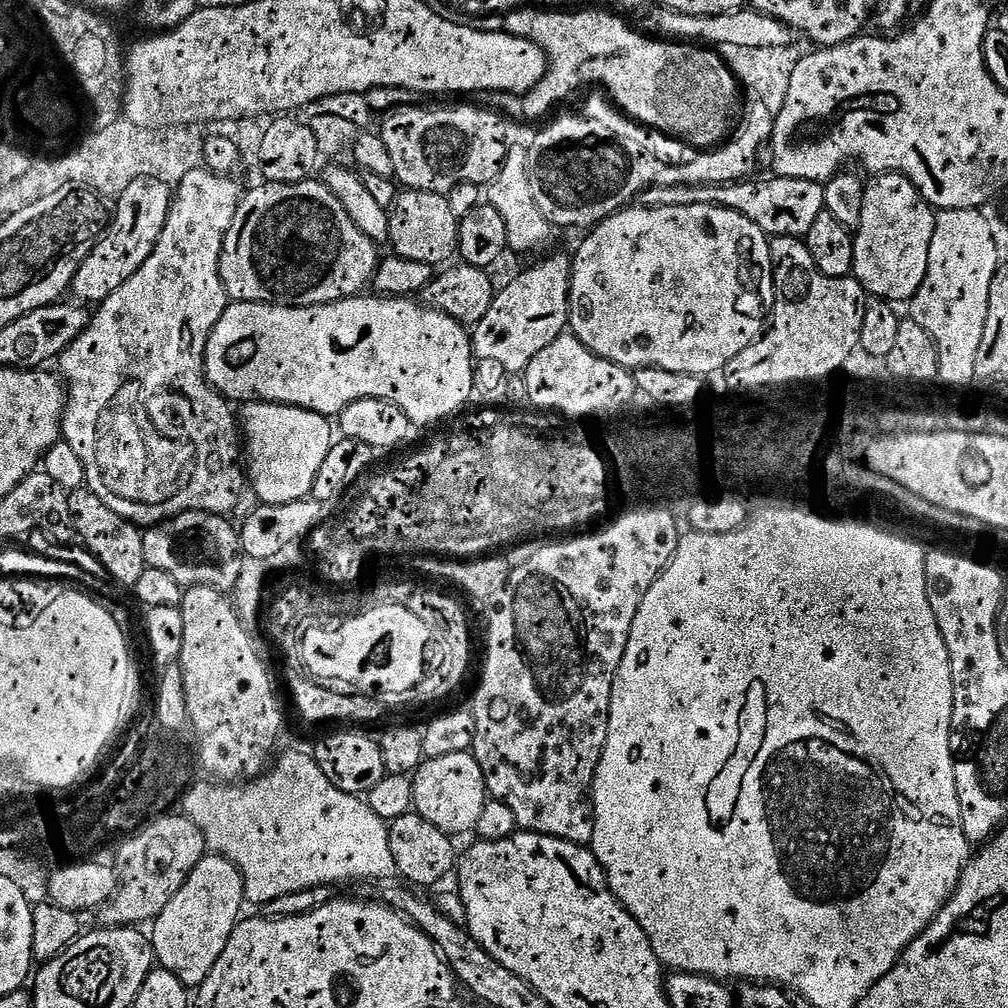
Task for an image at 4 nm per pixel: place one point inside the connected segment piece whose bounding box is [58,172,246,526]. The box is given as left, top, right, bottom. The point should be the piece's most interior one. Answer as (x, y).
(154, 330)

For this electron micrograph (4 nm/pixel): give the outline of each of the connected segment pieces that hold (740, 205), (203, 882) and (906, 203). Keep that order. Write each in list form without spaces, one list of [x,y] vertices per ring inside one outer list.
[[[772,174],[769,177],[769,180],[760,180],[761,178],[737,180],[734,184],[699,184],[696,189],[686,186],[645,188],[642,193],[642,204],[646,208],[690,206],[698,203],[714,204],[718,208],[729,208],[750,218],[750,222],[754,222],[754,226],[758,226],[769,238],[774,236],[807,237],[810,226],[814,226],[816,219],[825,211],[825,185],[815,180],[799,180],[789,176]]]
[[[205,855],[178,894],[151,921],[150,939],[159,967],[170,970],[186,986],[199,986],[214,970],[222,950],[226,950],[226,942],[230,942],[230,934],[242,916],[240,907],[245,904],[244,879],[237,868],[225,856]]]
[[[885,172],[876,174],[868,180],[864,197],[860,224],[854,229],[854,262],[852,263],[852,276],[869,297],[889,302],[896,300],[911,301],[912,295],[922,286],[928,273],[930,262],[930,242],[934,238],[937,213],[932,205],[927,204],[920,197],[920,192],[910,181],[898,172]]]

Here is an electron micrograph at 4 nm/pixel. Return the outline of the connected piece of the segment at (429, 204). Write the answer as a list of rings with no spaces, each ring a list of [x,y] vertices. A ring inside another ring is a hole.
[[[411,190],[401,191],[397,195],[396,203],[392,205],[388,217],[387,238],[387,243],[392,244],[391,251],[395,255],[410,258],[410,262],[426,262],[433,266],[444,266],[457,255],[459,242],[458,212],[452,207],[447,195],[439,192]]]

